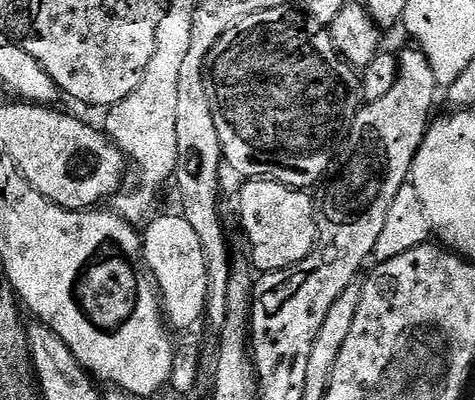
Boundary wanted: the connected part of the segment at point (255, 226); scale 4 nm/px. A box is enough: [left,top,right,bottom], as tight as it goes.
[238,181,317,273]

